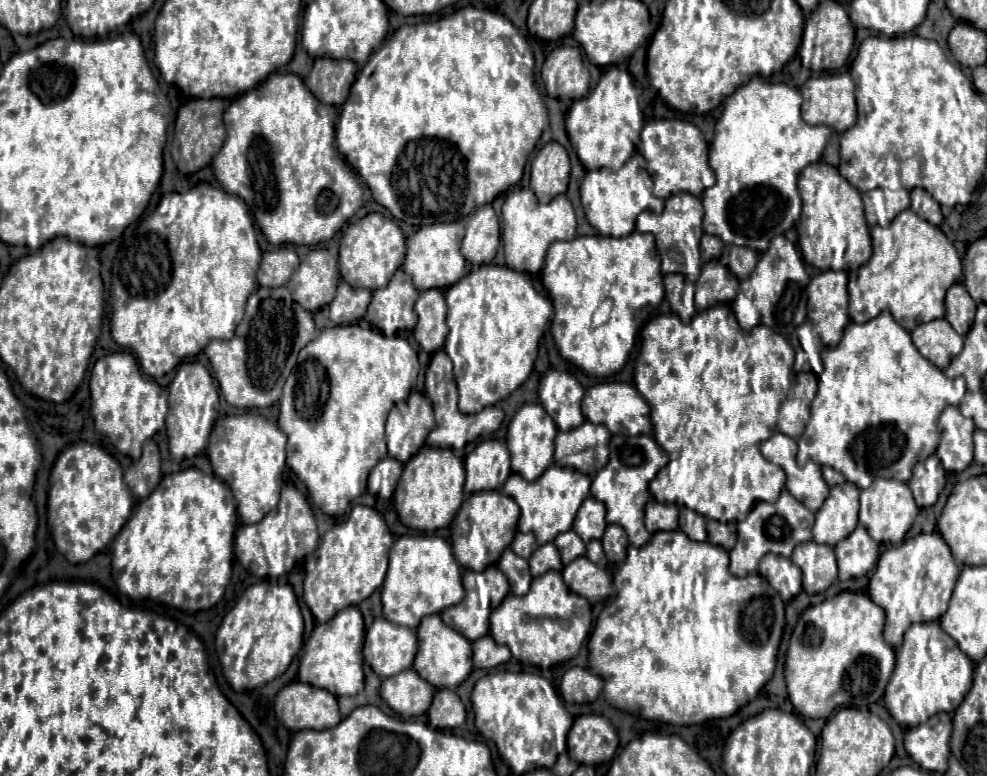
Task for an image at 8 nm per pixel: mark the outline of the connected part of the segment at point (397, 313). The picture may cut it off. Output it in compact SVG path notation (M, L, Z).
M398 269L386 287L374 291L366 319L388 337L404 329L414 329L418 321L414 311L416 299L418 291L412 279Z

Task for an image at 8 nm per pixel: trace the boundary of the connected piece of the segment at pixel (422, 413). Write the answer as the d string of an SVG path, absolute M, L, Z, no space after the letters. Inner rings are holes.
M418 391L392 407L386 421L386 443L388 455L406 463L414 453L420 451L428 433L436 427L432 403Z

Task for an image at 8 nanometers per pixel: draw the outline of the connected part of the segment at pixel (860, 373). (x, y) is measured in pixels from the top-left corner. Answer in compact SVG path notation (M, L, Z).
M882 311L866 323L850 323L842 341L836 347L826 347L822 351L822 365L824 371L818 377L812 417L798 441L798 465L804 465L806 461L830 465L860 489L870 487L876 477L908 481L912 477L912 467L930 457L938 447L938 417L942 409L958 405L962 399L954 381L920 355L910 339L910 333L900 327L888 311Z

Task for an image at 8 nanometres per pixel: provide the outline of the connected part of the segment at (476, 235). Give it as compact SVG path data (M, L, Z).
M484 205L468 215L462 253L472 265L490 263L500 245L500 221L492 205Z

